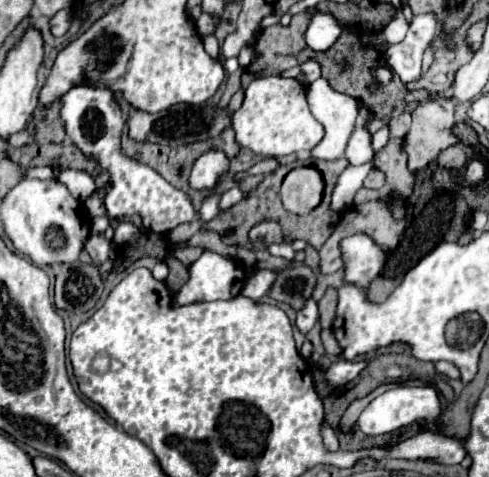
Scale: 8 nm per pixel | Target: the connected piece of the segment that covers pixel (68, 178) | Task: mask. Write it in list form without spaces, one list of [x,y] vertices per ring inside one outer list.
[[[63,170],[58,177],[58,181],[62,182],[69,192],[82,202],[96,191],[93,178],[82,171]]]

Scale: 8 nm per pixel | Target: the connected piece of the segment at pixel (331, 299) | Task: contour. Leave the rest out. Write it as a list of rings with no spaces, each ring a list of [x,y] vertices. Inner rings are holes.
[[[328,286],[322,300],[318,302],[320,306],[320,324],[322,328],[330,328],[334,318],[336,318],[336,304],[338,304],[338,288]]]

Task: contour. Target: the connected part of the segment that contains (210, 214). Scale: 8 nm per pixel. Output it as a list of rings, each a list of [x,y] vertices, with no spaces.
[[[212,192],[210,196],[206,196],[202,206],[200,206],[200,218],[202,220],[212,220],[220,212],[218,204],[220,204],[220,194],[218,192]]]

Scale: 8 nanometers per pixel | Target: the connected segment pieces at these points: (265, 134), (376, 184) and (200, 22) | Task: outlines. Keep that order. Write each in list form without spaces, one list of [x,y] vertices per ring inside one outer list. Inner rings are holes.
[[[258,76],[244,92],[242,106],[232,114],[236,142],[260,156],[286,156],[312,150],[324,136],[324,128],[310,112],[306,88],[296,78]]]
[[[374,168],[374,170],[368,174],[364,186],[366,186],[366,188],[382,188],[384,182],[386,182],[386,176],[384,176],[378,168]]]
[[[202,14],[202,16],[196,20],[196,26],[198,26],[198,32],[200,32],[200,34],[214,34],[216,24],[218,24],[218,20],[212,18],[212,16],[208,16],[208,14]]]

